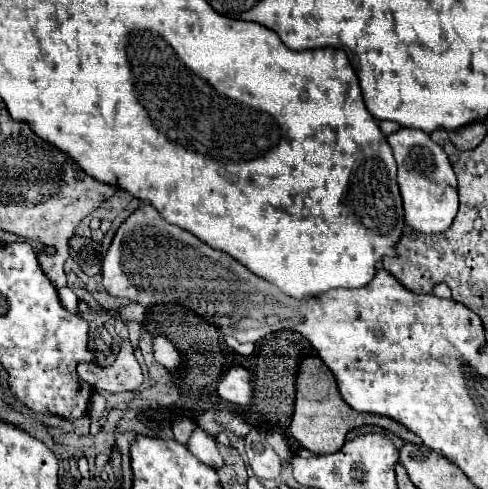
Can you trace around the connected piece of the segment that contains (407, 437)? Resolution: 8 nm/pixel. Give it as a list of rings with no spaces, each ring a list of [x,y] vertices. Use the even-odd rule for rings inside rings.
[[[306,356],[300,360],[298,366],[298,376],[296,376],[296,410],[292,416],[292,424],[290,424],[290,434],[300,442],[300,446],[304,446],[306,450],[314,452],[314,454],[330,454],[336,452],[344,446],[346,434],[358,426],[364,424],[372,424],[378,428],[384,428],[388,432],[398,434],[404,442],[412,442],[412,444],[420,444],[422,440],[406,430],[402,424],[386,418],[386,416],[374,416],[374,414],[360,414],[356,410],[352,410],[340,396],[334,374],[328,370],[328,366],[318,358],[318,356]]]

